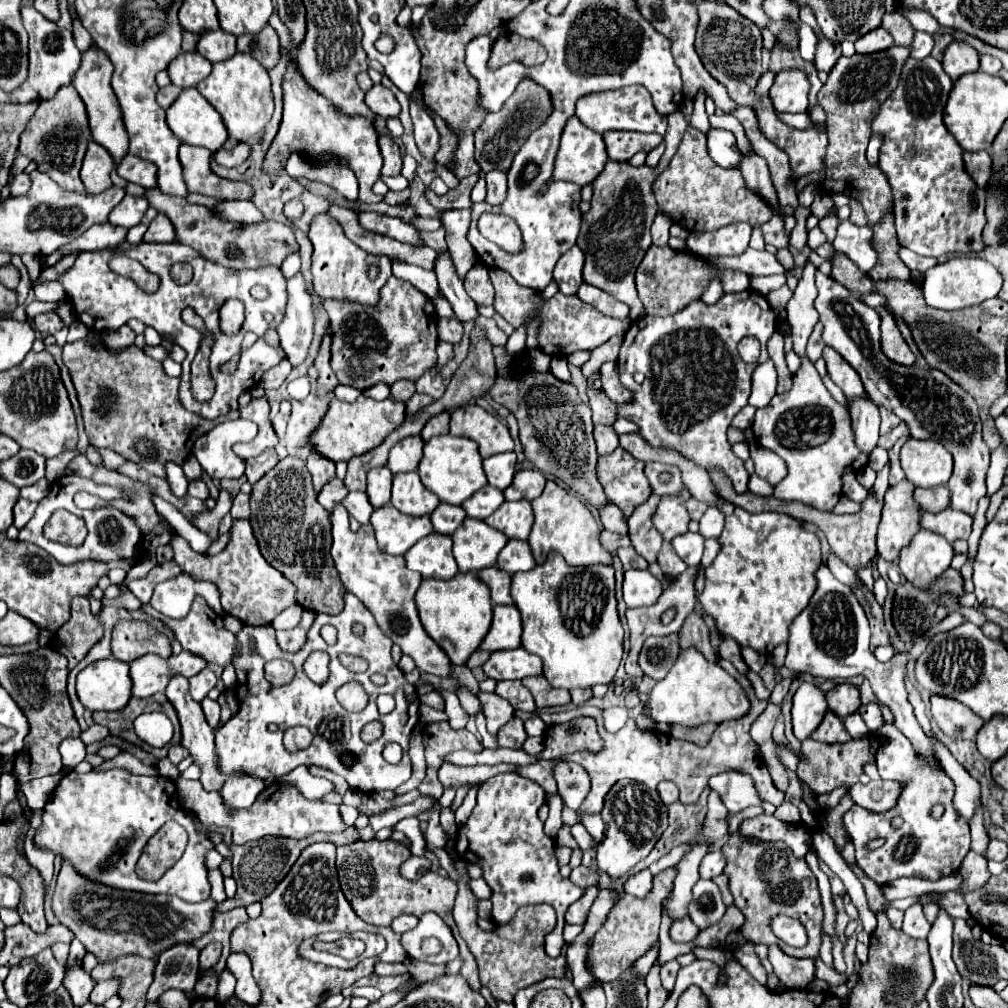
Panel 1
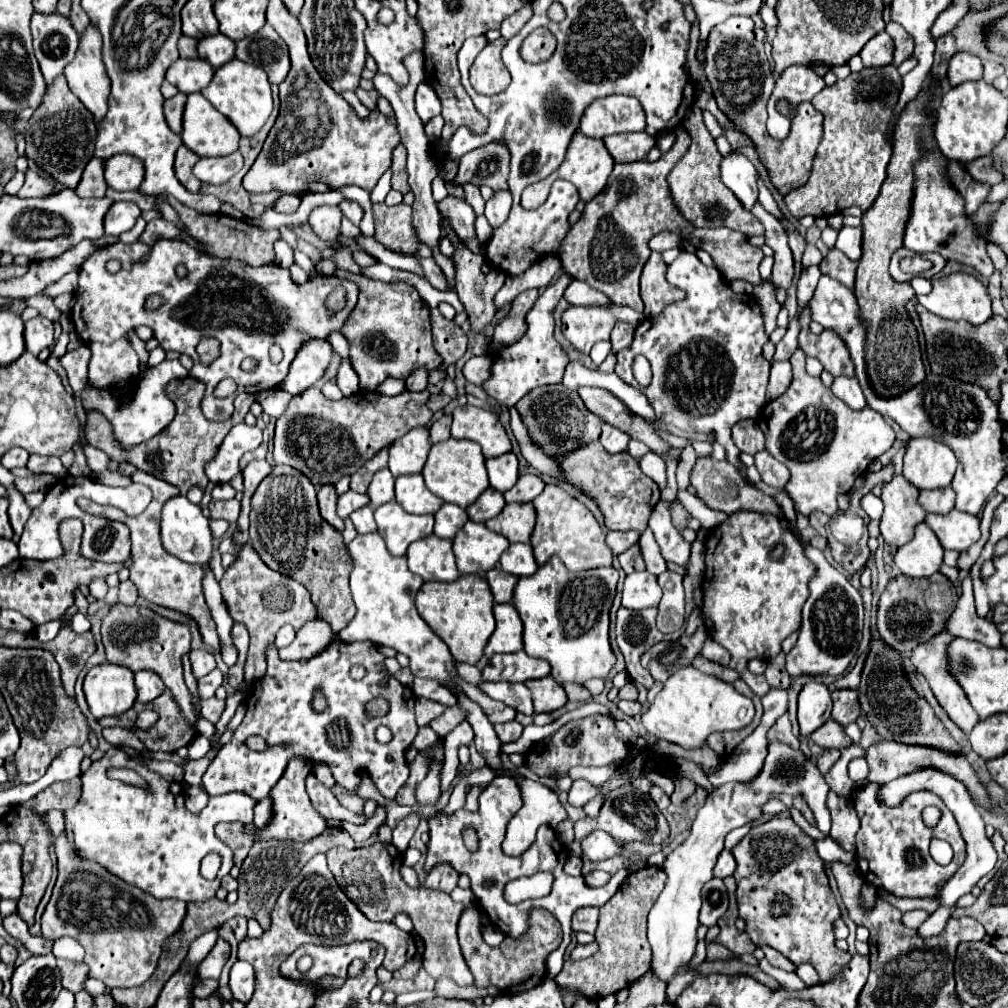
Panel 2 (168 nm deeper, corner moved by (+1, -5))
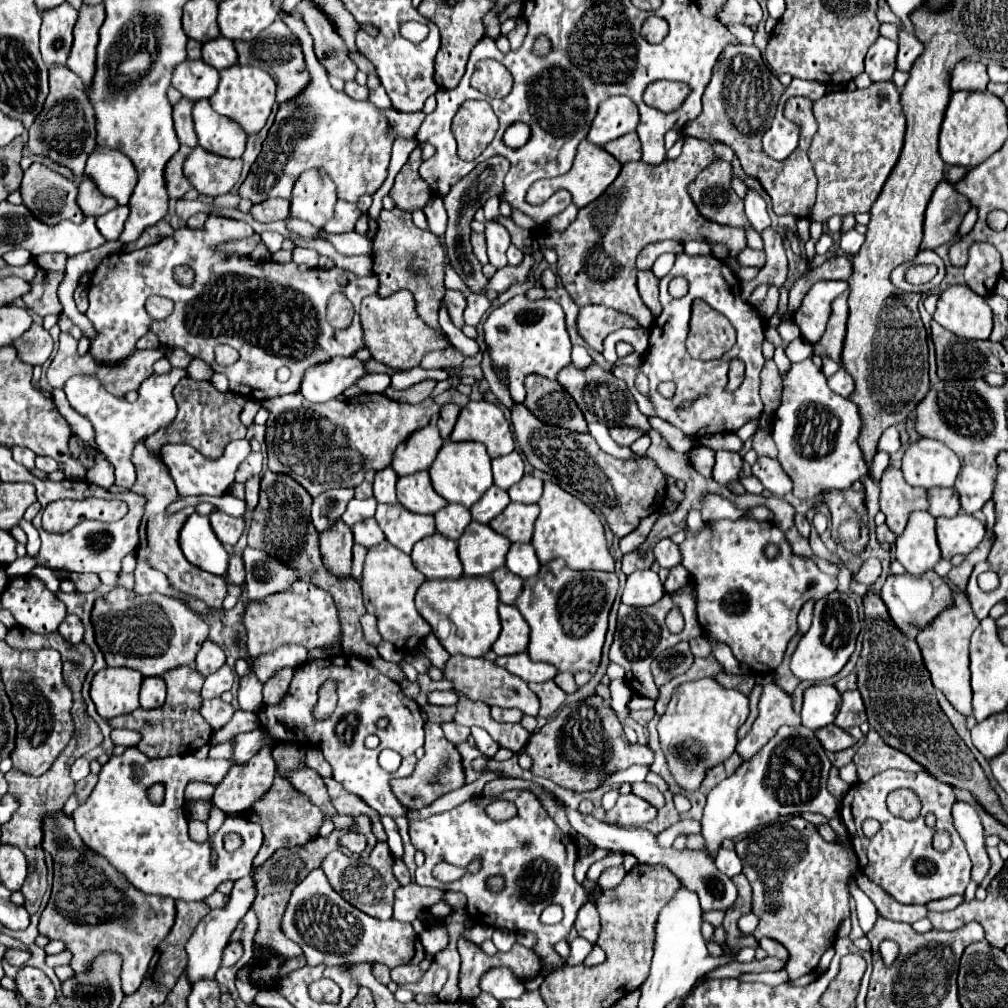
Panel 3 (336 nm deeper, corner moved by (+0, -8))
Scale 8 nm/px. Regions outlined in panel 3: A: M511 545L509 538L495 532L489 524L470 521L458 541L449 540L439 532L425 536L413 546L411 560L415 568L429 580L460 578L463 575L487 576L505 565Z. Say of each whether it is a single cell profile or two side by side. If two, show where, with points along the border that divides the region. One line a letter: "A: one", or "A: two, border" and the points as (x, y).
A: two, border (457, 541), (456, 549), (463, 574)

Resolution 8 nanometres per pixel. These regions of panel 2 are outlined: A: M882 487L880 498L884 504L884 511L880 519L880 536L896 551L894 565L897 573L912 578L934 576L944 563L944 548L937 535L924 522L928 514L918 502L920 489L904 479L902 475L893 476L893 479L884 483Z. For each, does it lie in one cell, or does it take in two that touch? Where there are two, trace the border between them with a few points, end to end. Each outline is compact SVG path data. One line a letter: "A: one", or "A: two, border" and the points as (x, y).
A: two, border (923, 522), (914, 529), (914, 534), (910, 540), (895, 549)

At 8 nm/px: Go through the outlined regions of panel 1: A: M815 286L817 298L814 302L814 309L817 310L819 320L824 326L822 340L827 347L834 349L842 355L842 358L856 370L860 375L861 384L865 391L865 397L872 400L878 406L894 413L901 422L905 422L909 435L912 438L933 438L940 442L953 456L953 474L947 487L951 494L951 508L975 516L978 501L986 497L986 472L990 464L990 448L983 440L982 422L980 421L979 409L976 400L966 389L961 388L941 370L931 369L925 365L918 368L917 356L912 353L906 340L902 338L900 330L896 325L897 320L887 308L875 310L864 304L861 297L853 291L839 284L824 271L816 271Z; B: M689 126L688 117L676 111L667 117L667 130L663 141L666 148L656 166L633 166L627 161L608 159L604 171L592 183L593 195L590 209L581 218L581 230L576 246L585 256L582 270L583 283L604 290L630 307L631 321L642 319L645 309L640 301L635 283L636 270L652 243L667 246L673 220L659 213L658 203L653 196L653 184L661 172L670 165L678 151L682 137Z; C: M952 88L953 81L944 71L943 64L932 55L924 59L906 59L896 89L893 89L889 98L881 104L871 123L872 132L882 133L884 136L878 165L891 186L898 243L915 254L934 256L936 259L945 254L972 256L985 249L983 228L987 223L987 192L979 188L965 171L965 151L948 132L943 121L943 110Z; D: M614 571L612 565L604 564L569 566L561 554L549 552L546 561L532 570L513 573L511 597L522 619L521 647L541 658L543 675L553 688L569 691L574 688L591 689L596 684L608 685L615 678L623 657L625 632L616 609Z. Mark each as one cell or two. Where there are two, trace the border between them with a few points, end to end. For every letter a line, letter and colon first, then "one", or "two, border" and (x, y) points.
A: two, border (878, 310), (880, 346), (883, 353), (896, 363), (903, 365), (917, 364)
B: two, border (659, 213), (654, 217), (650, 226), (650, 237), (653, 242)
C: one
D: one

